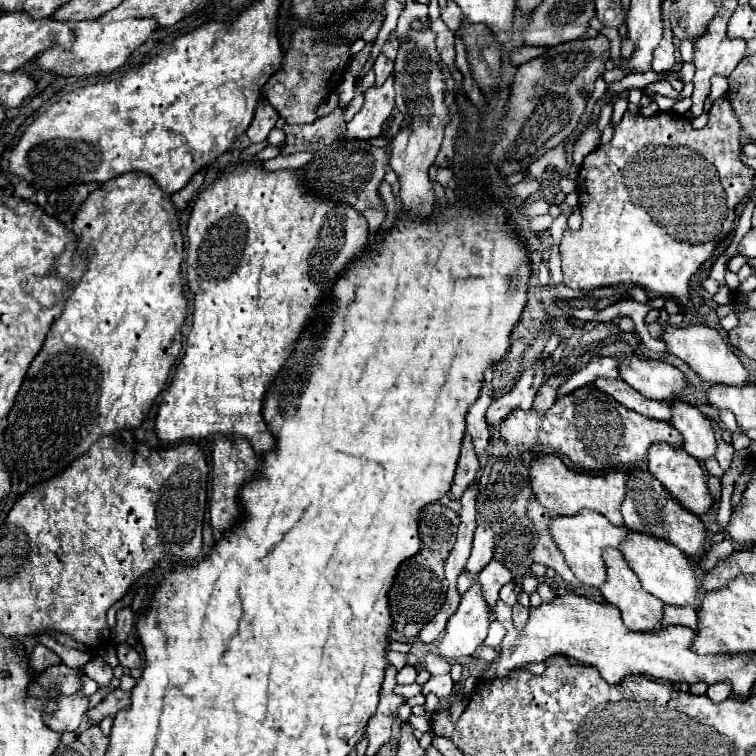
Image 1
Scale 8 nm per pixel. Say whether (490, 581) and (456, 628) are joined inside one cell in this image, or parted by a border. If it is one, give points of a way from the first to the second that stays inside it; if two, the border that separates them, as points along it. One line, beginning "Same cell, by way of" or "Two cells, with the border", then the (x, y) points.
Two cells, with the border (475, 581), (481, 586), (481, 591), (483, 592), (485, 601), (488, 602), (489, 611), (493, 614)

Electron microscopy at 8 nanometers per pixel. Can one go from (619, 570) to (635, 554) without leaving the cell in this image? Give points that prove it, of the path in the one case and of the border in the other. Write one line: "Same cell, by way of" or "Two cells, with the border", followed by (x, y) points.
Two cells, with the border (619, 548), (627, 565), (637, 575), (647, 593), (651, 593), (651, 595), (660, 599), (664, 604)

